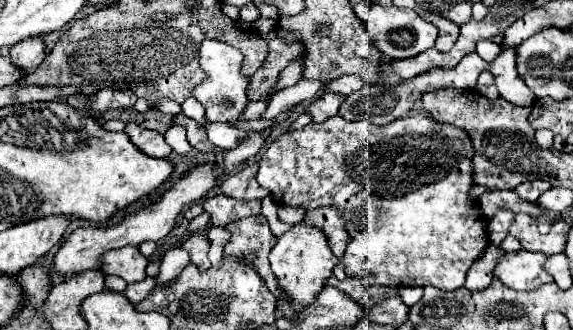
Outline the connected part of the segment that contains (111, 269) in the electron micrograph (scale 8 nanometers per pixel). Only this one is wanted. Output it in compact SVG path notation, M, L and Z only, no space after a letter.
M120 247L102 257L102 271L108 275L118 275L128 283L146 279L148 259L138 251L138 247Z

